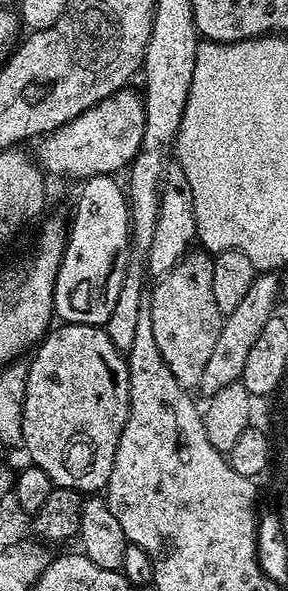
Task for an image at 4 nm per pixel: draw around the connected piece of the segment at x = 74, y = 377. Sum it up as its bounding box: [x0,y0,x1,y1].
[23,323,129,493]

